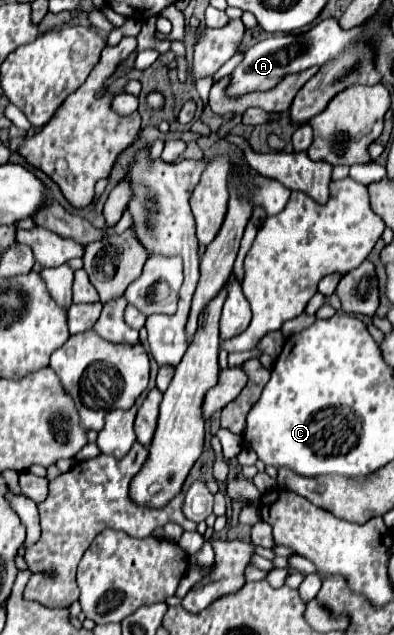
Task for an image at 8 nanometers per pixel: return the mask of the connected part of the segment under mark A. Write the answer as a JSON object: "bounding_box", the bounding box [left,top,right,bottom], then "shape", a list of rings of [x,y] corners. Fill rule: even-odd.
{"bounding_box":[227,17,363,99],"shape":[[[329,17],[321,23],[317,23],[311,31],[300,35],[273,35],[265,41],[259,41],[257,45],[249,47],[243,53],[243,61],[233,69],[229,75],[229,85],[227,85],[227,97],[237,99],[241,95],[247,95],[251,91],[269,91],[275,87],[285,75],[305,71],[313,65],[323,65],[331,59],[335,59],[345,45],[349,45],[357,35],[361,35],[363,27],[355,29],[339,29],[337,19]]]}

